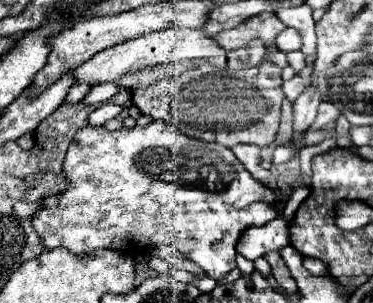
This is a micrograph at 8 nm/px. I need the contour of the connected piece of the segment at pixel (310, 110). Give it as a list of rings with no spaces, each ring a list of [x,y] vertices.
[[[307,88],[297,98],[293,104],[293,132],[295,132],[295,136],[305,134],[311,124],[315,122],[319,104],[321,104],[321,97],[315,88]]]

